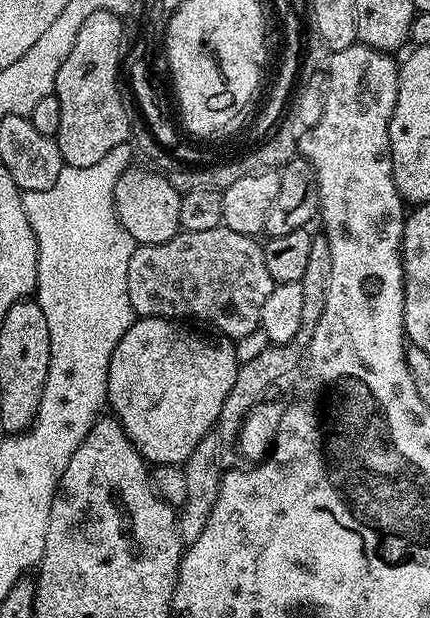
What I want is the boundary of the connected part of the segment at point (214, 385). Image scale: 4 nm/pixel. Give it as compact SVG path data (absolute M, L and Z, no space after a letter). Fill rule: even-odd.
M137 317L131 328L118 340L118 348L114 348L114 356L110 356L110 368L108 369L108 401L107 405L112 406L111 413L122 424L126 436L136 445L136 450L144 458L145 462L156 466L166 464L183 464L187 462L190 452L198 448L198 444L206 435L213 433L218 416L222 412L222 404L226 404L226 396L230 396L230 388L234 388L238 363L236 360L235 341L223 336L211 336L203 338L200 334L195 334L192 330L187 330L187 325L170 318L141 318Z

